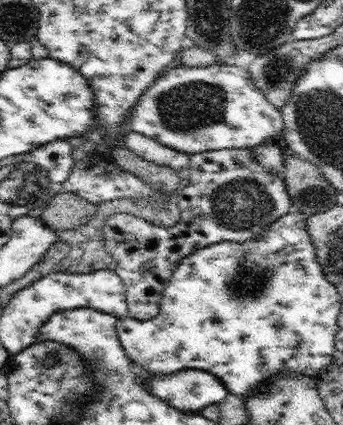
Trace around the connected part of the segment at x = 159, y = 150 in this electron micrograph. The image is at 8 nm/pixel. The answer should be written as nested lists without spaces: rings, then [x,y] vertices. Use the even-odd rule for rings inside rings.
[[[127,131],[123,134],[121,142],[139,157],[157,165],[169,166],[174,170],[180,170],[190,165],[188,153],[167,147],[156,139],[143,134]]]

